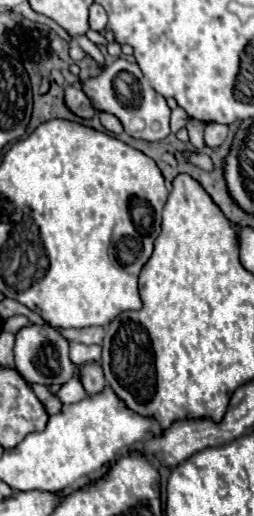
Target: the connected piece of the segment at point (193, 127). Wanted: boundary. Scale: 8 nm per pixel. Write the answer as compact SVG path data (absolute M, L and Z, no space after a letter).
M190 119L186 129L190 133L190 143L196 147L196 151L202 151L204 149L204 139L202 139L202 131L204 131L206 123L202 121L196 121L196 119Z

